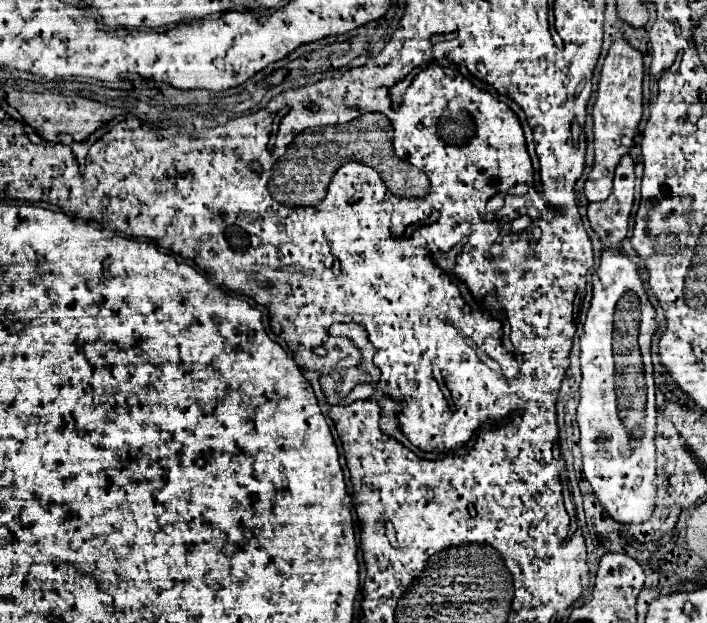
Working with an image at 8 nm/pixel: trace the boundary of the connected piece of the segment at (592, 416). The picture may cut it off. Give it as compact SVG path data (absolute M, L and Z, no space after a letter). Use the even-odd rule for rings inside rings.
M624 154L620 164L616 166L616 172L614 172L614 192L610 194L608 200L604 202L590 202L588 204L588 220L590 220L590 226L592 230L600 236L602 240L602 256L600 256L600 266L598 270L594 272L592 276L592 286L594 286L594 296L592 296L592 304L590 304L590 310L588 310L588 316L586 316L586 322L584 322L584 334L580 336L580 346L582 346L582 354L580 354L580 362L582 362L582 384L580 384L580 404L578 404L578 426L580 426L580 448L582 448L582 454L584 454L584 474L588 478L588 482L592 484L594 488L594 494L598 498L598 502L608 510L608 514L622 522L622 524L640 524L640 522L646 522L650 518L650 512L654 508L654 498L656 498L656 448L654 448L654 434L656 434L656 404L654 404L654 368L652 368L652 338L658 330L658 320L656 320L656 312L648 300L648 294L644 290L644 282L642 282L642 276L640 276L640 268L620 252L620 244L622 240L626 238L628 234L628 220L630 220L630 212L632 212L632 204L634 204L634 162L630 158L630 154ZM628 294L634 294L638 296L638 302L636 300L628 300L626 296Z

